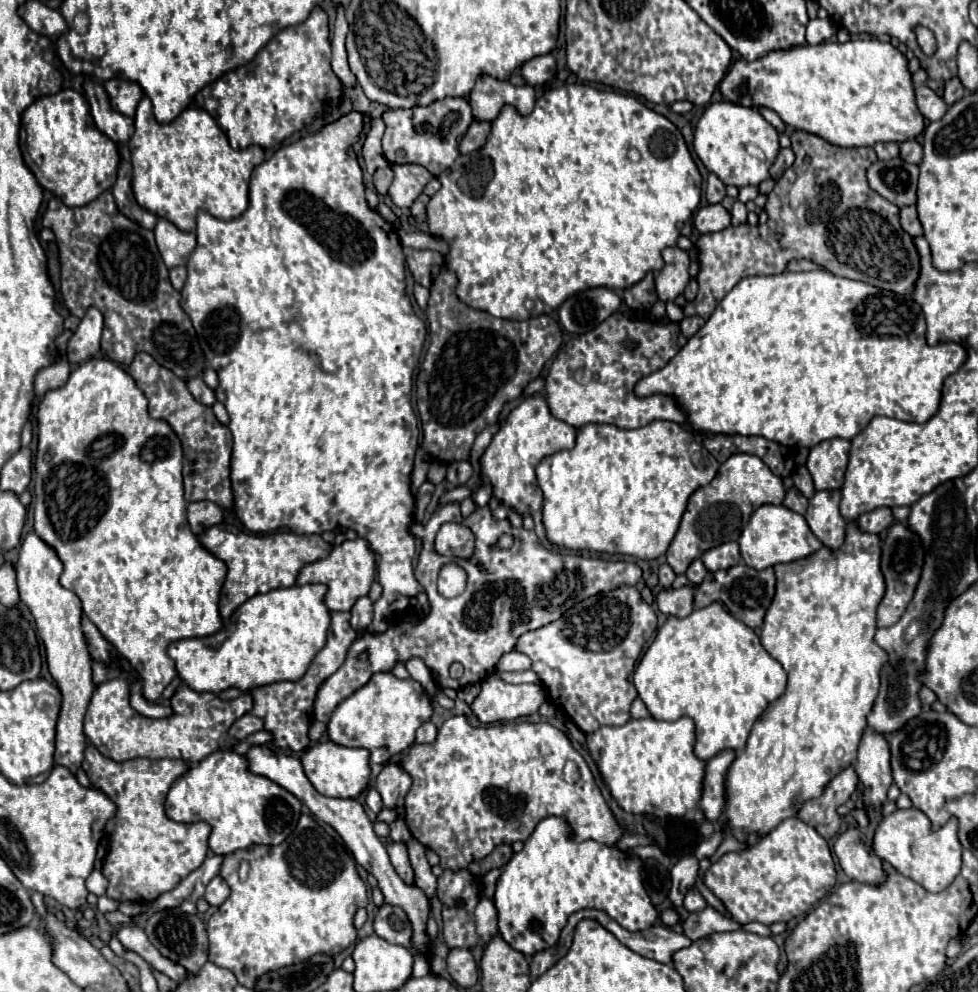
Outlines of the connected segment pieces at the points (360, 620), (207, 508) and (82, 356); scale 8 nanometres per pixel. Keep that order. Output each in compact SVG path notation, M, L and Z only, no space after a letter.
M363 596L355 602L355 606L351 608L351 628L361 634L367 630L367 626L373 620L373 600L369 596Z
M201 500L201 502L191 502L187 506L187 520L189 520L189 526L191 526L191 532L195 536L199 536L205 528L209 526L215 526L223 520L223 510L209 502L209 500Z
M89 308L85 318L81 320L79 328L71 336L67 344L67 360L71 364L81 364L99 352L103 330L103 316L97 308Z

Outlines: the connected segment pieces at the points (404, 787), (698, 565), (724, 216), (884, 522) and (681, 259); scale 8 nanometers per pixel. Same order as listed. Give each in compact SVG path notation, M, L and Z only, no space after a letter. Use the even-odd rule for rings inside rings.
M387 764L375 780L375 788L383 798L383 806L389 810L401 808L405 794L411 788L411 776L403 772L397 764Z
M699 558L695 562L691 562L691 566L685 572L685 576L689 578L689 582L693 582L693 584L701 584L703 578L705 578L705 574L707 574L707 568L703 566L703 562Z
M709 204L705 208L699 208L695 218L693 218L693 226L701 232L719 232L723 228L727 228L731 224L731 212L727 208L723 208L721 204Z
M891 508L887 510L873 510L871 514L863 514L857 518L857 526L861 532L869 532L869 534L881 534L883 530L887 530L893 522L893 514Z
M669 246L663 250L665 268L655 276L657 296L661 302L673 302L689 282L689 254L679 246Z

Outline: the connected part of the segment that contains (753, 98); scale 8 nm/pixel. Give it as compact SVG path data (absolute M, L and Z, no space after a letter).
M869 38L869 40L849 40L845 44L839 44L839 42L821 42L817 46L809 46L809 44L803 44L803 46L791 46L787 50L771 50L771 54L765 54L763 58L757 58L753 62L747 62L743 58L737 58L733 60L731 68L727 70L725 78L719 82L717 86L721 98L725 102L731 102L731 104L739 104L739 106L747 106L747 108L769 108L769 110L775 110L781 120L795 128L795 130L807 130L809 134L819 134L819 138L835 144L835 146L873 146L875 142L905 142L905 140L913 140L917 138L923 128L925 128L925 118L921 116L921 112L917 110L917 104L915 104L915 94L913 94L913 82L911 82L911 74L907 72L907 58L889 42L881 42L877 38Z

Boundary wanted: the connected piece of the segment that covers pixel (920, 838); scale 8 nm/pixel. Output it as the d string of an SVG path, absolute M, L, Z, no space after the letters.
M895 810L889 816L883 816L875 836L873 836L873 852L889 862L899 874L915 880L929 892L945 890L961 870L961 844L957 840L957 820L951 818L937 832L931 830L929 818L917 810Z

